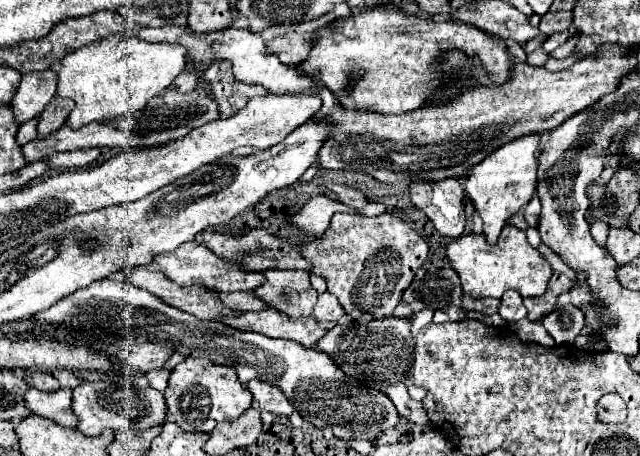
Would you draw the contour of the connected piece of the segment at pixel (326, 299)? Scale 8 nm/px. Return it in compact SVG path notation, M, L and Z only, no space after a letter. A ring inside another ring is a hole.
M323 292L323 294L319 294L319 300L315 304L313 316L317 320L321 320L321 322L325 322L325 320L337 322L343 316L343 308L341 308L339 300L335 296L331 296L331 292Z

